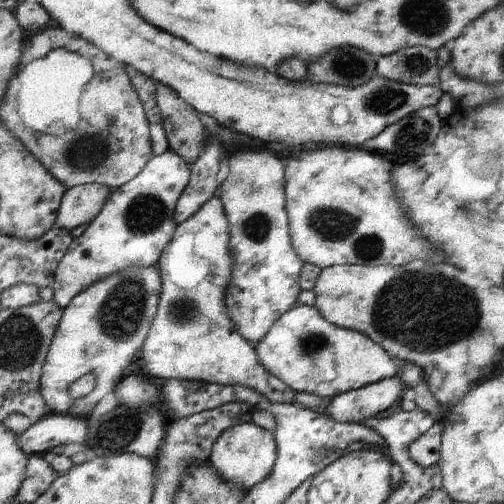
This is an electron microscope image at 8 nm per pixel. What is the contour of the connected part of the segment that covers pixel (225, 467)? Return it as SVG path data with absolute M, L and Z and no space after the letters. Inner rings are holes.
M250 421L224 430L214 442L207 462L210 462L210 466L216 470L217 474L220 474L220 478L224 478L224 482L249 491L258 482L262 482L264 478L271 475L276 457L274 433Z

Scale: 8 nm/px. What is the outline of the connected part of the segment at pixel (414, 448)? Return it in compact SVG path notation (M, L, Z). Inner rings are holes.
M437 418L435 423L414 442L408 444L408 456L418 466L428 468L437 464L440 458L441 436L444 433L441 418Z

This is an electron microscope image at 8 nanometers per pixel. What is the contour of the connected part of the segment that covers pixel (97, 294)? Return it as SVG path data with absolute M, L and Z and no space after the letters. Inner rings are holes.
M158 267L128 268L128 270L120 270L116 274L110 274L108 278L92 284L88 290L84 290L77 294L76 298L72 298L72 302L63 308L62 318L54 333L46 362L42 368L42 376L40 376L40 396L44 398L50 413L71 414L88 419L96 404L106 395L114 392L116 385L123 379L124 366L128 366L134 355L139 354L144 340L148 336L148 331L157 313L160 291L161 278ZM92 344L99 345L99 350L94 356L88 357L87 349ZM92 366L96 370L94 376L96 376L98 384L88 395L72 398L69 394L70 384L84 376Z

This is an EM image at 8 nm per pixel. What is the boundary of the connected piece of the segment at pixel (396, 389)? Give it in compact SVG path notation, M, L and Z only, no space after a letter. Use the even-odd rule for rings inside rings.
M394 375L332 397L324 414L344 424L361 423L366 418L378 416L380 412L396 406L405 396L405 391L406 386L402 379Z

